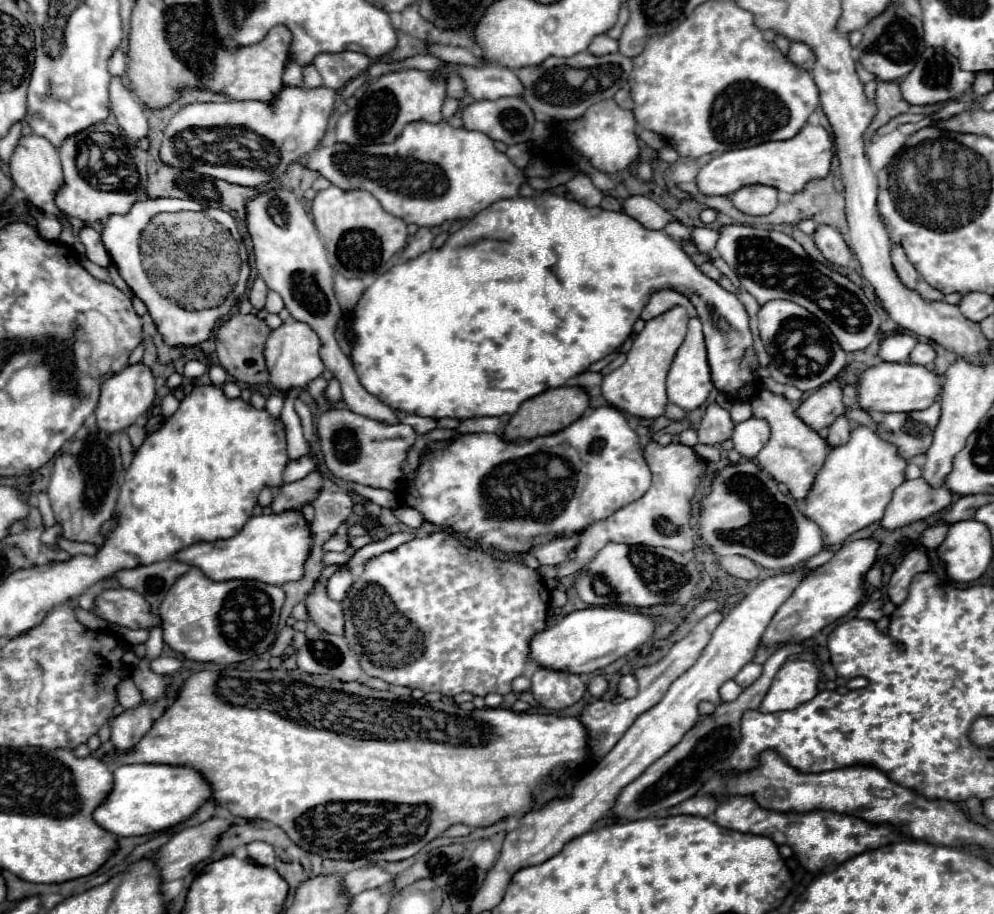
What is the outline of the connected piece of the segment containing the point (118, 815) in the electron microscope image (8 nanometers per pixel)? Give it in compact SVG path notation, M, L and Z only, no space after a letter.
M130 764L130 766L118 766L114 772L114 784L106 800L92 812L92 818L98 826L102 826L106 832L114 836L142 836L142 834L154 834L160 830L166 830L170 826L176 826L178 822L190 818L208 798L212 798L212 790L208 782L192 768L184 766L164 766L164 764Z

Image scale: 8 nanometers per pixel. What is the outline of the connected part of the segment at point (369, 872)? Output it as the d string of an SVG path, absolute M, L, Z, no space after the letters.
M370 864L370 866L364 866L364 868L348 872L344 876L344 888L348 890L350 896L356 896L356 894L360 894L364 890L382 886L390 878L392 876L388 872L384 872L378 864Z

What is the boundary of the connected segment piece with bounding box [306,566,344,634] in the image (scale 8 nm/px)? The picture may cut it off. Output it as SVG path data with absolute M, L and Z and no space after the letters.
M326 566L320 574L320 582L314 584L314 590L306 598L308 618L332 634L344 634L344 614L338 602L330 600L326 594L328 578L338 570L338 566Z

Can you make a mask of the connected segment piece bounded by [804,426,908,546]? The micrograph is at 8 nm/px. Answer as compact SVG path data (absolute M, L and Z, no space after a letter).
M856 426L850 432L848 444L832 448L804 502L804 514L820 526L826 546L838 546L844 538L878 522L892 492L906 480L906 466L908 460L898 454L898 448L882 440L876 430L868 426Z

